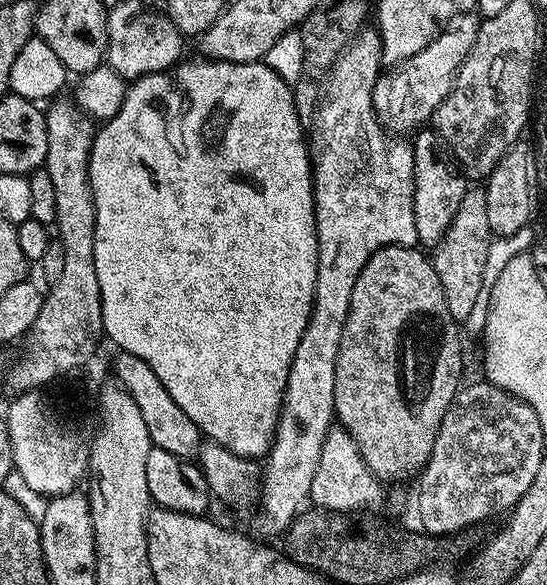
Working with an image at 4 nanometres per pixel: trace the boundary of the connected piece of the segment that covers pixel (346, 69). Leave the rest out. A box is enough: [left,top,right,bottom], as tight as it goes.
[257,30,417,536]

